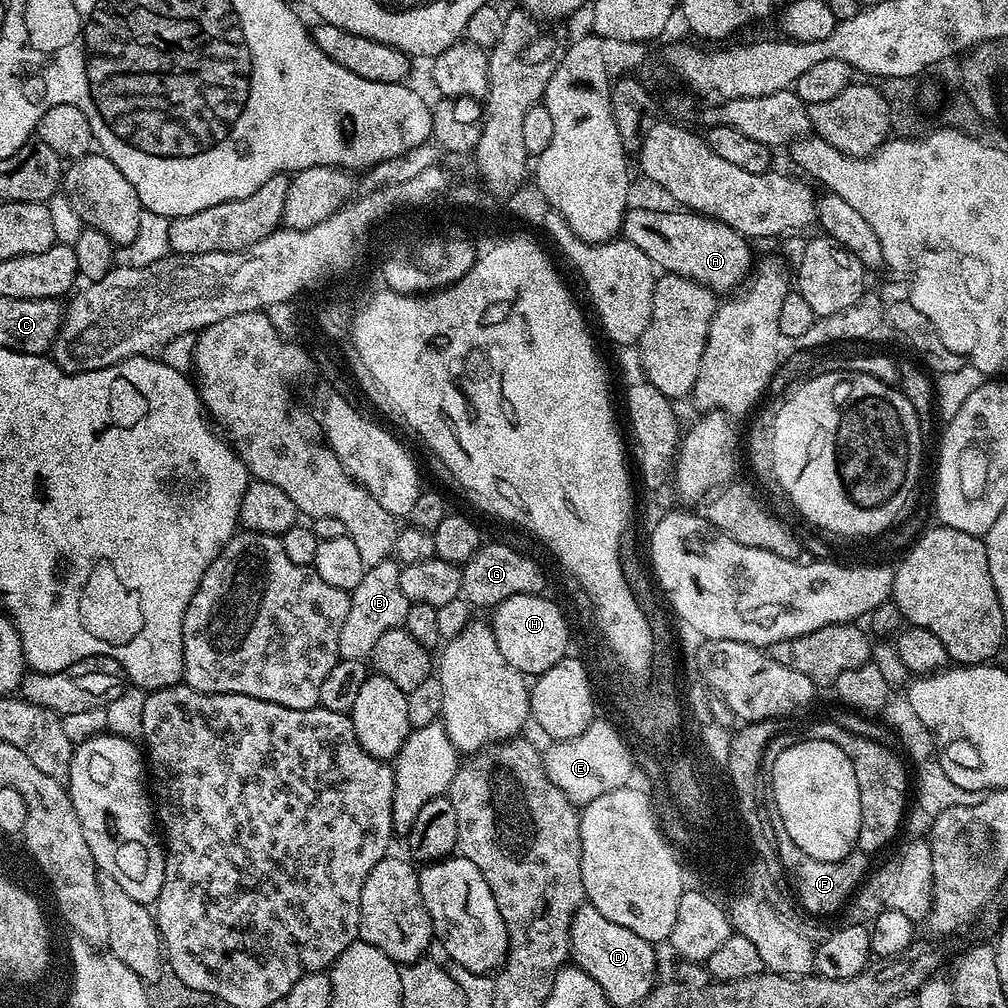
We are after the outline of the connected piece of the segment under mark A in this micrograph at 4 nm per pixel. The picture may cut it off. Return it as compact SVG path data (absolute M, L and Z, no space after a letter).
M629 207L624 214L623 239L638 246L638 250L642 250L642 254L646 254L646 258L665 273L698 282L714 294L739 289L754 268L749 237L710 216L701 216L691 210L676 211L680 212Z

